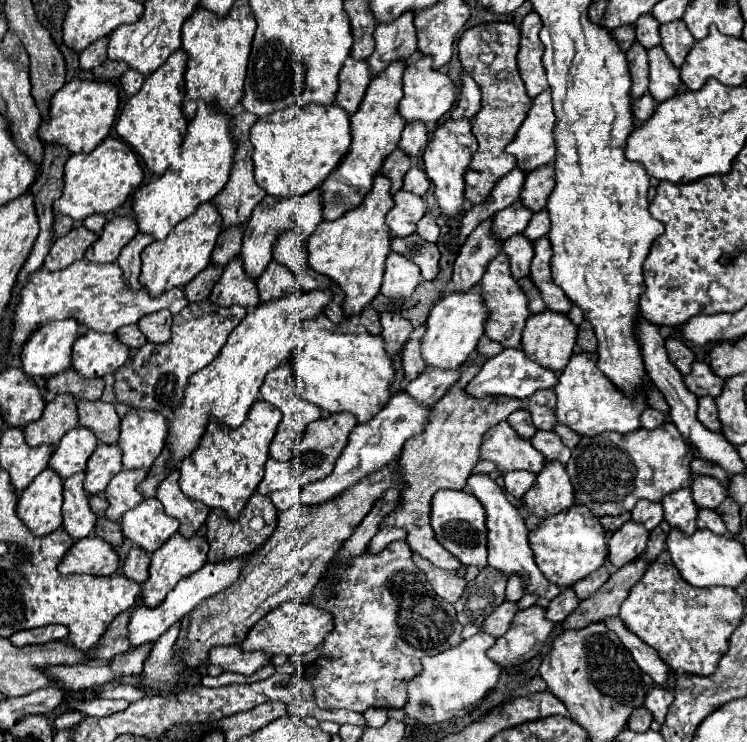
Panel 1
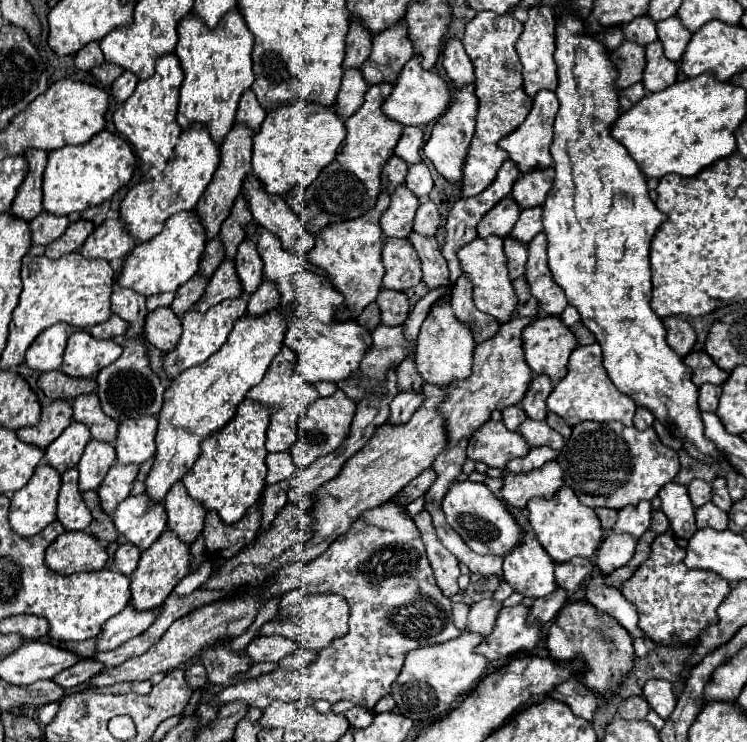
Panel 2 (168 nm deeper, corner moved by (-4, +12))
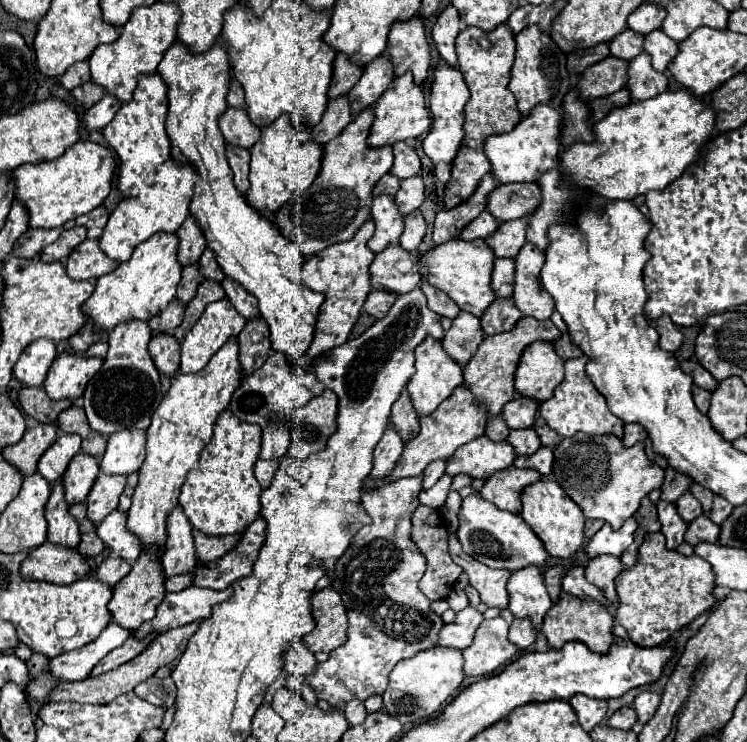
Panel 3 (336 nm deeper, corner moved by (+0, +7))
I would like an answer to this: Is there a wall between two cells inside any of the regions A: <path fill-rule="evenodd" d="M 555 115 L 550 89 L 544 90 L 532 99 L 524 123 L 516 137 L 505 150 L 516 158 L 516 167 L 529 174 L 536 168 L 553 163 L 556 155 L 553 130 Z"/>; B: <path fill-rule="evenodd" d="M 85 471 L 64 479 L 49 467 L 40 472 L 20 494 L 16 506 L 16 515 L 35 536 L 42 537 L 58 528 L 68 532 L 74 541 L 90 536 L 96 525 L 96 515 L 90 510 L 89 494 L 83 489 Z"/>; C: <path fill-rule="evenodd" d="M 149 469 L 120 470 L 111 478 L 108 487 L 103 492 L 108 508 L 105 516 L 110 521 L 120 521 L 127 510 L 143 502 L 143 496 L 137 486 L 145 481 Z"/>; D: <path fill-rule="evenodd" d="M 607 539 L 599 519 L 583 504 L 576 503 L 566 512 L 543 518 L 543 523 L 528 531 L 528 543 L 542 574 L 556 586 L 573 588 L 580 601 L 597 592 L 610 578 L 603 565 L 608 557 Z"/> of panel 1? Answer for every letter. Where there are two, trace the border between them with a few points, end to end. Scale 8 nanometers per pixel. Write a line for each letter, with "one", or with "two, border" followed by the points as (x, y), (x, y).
A: one
B: two, border (63, 481), (62, 504), (61, 526)
C: one
D: two, border (602, 566), (597, 567), (576, 583), (568, 586)

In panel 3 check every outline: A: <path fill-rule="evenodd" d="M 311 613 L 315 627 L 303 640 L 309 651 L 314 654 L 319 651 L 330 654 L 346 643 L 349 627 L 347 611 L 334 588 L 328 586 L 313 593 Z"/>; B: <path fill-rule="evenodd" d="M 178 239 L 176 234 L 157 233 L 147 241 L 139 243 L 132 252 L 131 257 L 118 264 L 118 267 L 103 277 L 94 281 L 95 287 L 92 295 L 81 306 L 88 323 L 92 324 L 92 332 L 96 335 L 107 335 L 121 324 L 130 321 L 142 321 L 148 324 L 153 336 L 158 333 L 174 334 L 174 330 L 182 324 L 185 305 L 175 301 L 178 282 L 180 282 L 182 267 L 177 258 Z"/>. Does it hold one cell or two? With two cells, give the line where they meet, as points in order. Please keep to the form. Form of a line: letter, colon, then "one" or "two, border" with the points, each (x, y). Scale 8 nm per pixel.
A: one
B: two, border (174, 300), (159, 312), (145, 322)

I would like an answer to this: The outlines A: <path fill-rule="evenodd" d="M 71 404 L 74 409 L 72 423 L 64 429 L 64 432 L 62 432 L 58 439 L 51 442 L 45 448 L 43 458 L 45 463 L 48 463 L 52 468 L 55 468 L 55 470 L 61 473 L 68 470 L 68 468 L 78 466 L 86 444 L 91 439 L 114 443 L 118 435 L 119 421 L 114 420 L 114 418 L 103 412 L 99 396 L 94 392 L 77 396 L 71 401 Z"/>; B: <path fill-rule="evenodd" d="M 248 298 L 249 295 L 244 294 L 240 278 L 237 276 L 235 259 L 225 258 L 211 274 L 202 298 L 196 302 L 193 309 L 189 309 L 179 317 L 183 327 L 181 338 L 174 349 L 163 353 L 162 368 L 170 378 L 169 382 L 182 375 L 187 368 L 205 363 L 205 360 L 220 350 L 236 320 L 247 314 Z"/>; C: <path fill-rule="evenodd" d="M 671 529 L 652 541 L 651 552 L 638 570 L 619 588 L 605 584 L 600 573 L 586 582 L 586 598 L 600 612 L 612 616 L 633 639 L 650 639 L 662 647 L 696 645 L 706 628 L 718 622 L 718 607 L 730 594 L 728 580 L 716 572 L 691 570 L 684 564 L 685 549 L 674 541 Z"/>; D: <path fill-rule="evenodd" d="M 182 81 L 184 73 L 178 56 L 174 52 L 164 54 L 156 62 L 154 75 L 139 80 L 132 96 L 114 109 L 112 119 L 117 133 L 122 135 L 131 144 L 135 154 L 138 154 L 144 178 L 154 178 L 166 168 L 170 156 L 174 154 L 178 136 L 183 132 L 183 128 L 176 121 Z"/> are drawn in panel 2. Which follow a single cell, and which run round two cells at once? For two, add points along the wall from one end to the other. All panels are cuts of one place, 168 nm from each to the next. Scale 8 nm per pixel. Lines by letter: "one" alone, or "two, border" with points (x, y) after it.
A: two, border (73, 420), (81, 421), (89, 429), (92, 438)
B: two, border (244, 294), (223, 299), (203, 312), (193, 309)
C: two, border (620, 589), (621, 593), (635, 608), (639, 628), (647, 637)
D: one

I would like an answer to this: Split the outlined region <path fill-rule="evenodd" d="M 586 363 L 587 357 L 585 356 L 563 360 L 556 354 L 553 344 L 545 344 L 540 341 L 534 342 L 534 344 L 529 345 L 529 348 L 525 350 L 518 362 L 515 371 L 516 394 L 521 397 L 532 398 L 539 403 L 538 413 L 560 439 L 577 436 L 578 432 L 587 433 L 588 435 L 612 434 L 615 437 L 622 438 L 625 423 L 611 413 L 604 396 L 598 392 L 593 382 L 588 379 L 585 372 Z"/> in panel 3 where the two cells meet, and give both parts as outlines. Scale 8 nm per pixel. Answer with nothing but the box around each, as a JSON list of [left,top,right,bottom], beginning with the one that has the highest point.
[[515,341,565,403],[538,356,625,439]]

